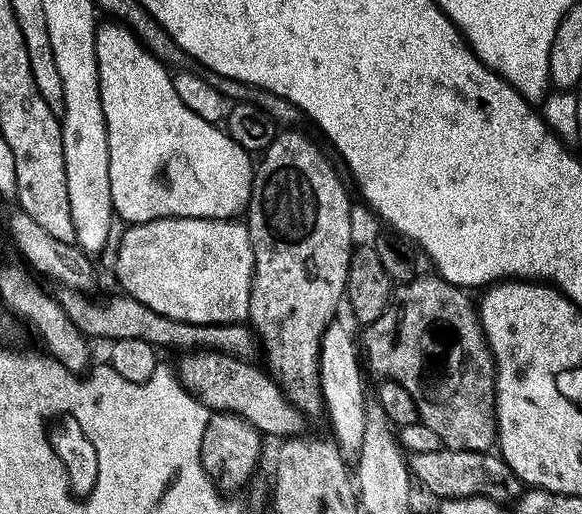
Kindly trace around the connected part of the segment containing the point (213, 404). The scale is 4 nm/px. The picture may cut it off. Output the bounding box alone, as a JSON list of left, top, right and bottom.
[176,349,304,439]

